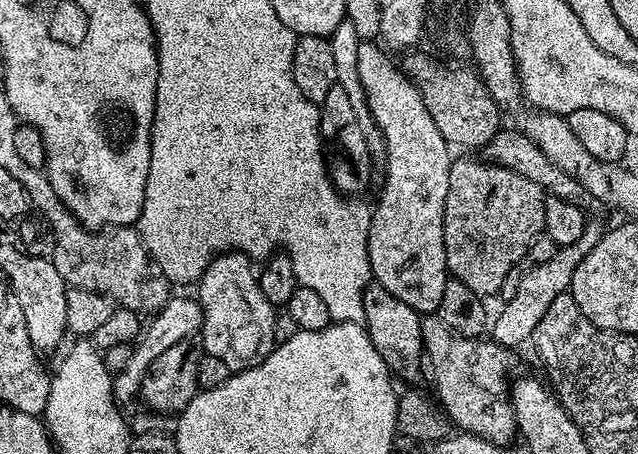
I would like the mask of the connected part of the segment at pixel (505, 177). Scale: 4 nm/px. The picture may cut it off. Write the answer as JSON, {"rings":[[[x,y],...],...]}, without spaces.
{"rings":[[[485,159],[458,160],[450,165],[448,174],[447,200],[444,202],[443,238],[447,252],[449,275],[464,282],[472,294],[483,298],[497,297],[506,284],[506,280],[515,271],[521,260],[527,259],[532,242],[544,232],[544,206],[547,193],[536,182],[528,182],[524,174],[508,170],[499,164],[492,164]]]}

